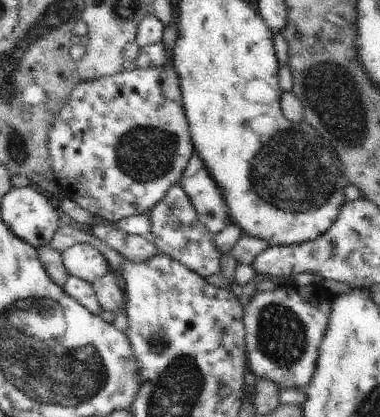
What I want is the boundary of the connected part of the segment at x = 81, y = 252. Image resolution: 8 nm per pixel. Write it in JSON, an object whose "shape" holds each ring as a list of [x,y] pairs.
{"shape":[[[78,243],[68,247],[61,255],[69,276],[80,277],[91,284],[112,269],[106,257],[94,245],[88,243]]]}

